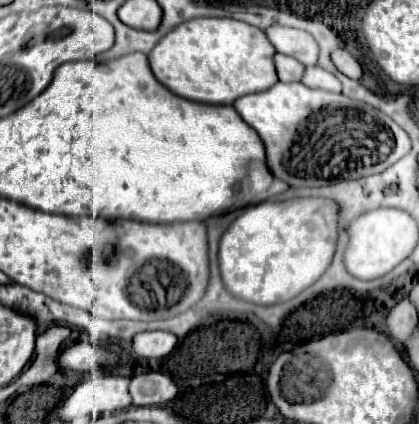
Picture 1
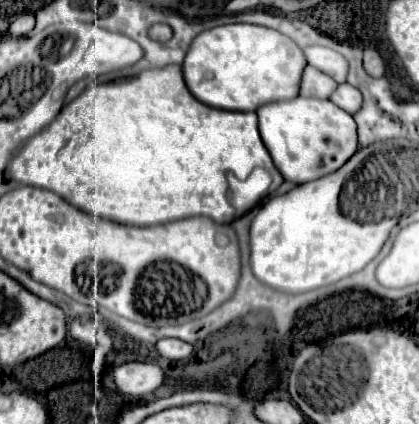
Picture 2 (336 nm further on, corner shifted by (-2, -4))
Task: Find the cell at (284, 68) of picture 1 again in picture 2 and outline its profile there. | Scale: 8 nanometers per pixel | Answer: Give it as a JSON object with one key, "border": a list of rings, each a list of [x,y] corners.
{"border":[[[306,66],[304,76],[302,76],[302,86],[300,86],[300,96],[304,98],[330,98],[330,94],[336,90],[336,82],[326,76],[324,72]]]}

